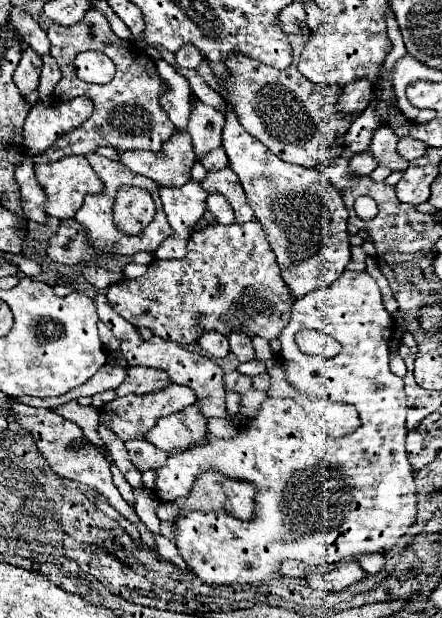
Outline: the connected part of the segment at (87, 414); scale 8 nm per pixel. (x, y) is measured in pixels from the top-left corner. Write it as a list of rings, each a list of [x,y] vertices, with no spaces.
[[[68,401],[64,405],[54,407],[54,411],[58,415],[74,421],[84,431],[84,435],[86,435],[86,439],[90,443],[104,447],[104,443],[102,443],[102,439],[98,437],[98,431],[96,431],[98,429],[98,415],[100,415],[98,409],[94,409],[94,407],[82,407],[82,405],[78,405],[78,401]]]

